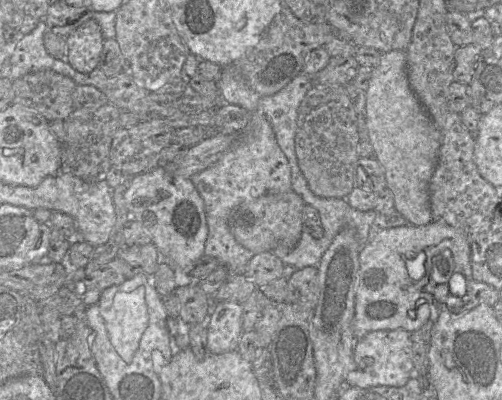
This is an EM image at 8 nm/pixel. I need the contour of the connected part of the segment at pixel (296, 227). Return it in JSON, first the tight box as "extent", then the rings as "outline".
{"extent":[229,190,304,254],"outline":[[[293,190],[284,193],[265,194],[246,200],[232,209],[229,226],[235,240],[257,254],[273,251],[277,247],[294,247],[303,230],[302,209],[304,201]]]}

